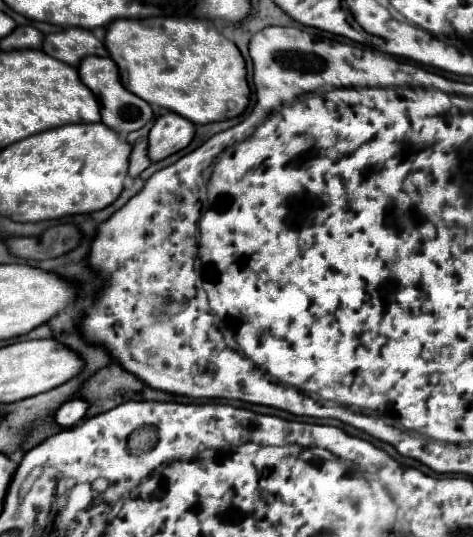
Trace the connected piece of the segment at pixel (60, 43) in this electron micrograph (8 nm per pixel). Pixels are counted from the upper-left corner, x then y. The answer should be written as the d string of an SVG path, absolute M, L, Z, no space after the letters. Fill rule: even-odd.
M67 28L47 34L43 40L43 52L73 66L77 66L77 62L81 62L85 56L109 56L103 42L85 28Z

